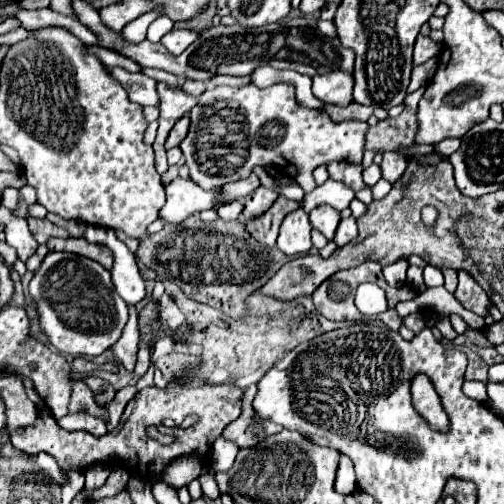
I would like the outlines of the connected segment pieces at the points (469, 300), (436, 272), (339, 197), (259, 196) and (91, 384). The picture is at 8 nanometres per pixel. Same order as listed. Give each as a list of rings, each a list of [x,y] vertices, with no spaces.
[[[458,271],[459,285],[455,291],[455,299],[469,311],[477,313],[479,317],[487,317],[489,315],[489,307],[491,307],[491,299],[489,295],[483,291],[483,287],[479,283],[475,283],[473,277],[469,277],[469,273]]]
[[[427,265],[423,281],[425,281],[425,287],[439,287],[439,285],[443,285],[443,273],[441,273],[441,269]]]
[[[327,179],[323,185],[317,185],[313,191],[309,191],[303,197],[303,209],[309,213],[315,205],[331,205],[337,211],[343,211],[345,207],[349,207],[351,199],[355,197],[353,189],[347,187],[345,183],[335,183],[333,179]]]
[[[257,187],[251,195],[245,197],[245,207],[243,207],[243,217],[253,217],[257,213],[267,211],[267,205],[271,205],[277,199],[277,193],[271,191],[269,187]]]
[[[85,377],[83,383],[87,383],[87,387],[93,391],[93,399],[95,399],[101,407],[105,407],[105,405],[115,397],[115,393],[117,393],[117,391],[113,389],[113,385],[107,383],[107,381],[101,379],[101,377]]]

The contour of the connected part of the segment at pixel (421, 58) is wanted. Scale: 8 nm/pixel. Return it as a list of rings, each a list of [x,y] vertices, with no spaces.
[[[419,35],[419,37],[417,37],[417,41],[415,41],[413,63],[415,63],[415,65],[421,65],[421,63],[425,63],[427,59],[435,57],[435,55],[439,53],[439,49],[441,49],[441,45],[439,45],[439,43],[431,41],[429,37],[423,37],[423,35]]]

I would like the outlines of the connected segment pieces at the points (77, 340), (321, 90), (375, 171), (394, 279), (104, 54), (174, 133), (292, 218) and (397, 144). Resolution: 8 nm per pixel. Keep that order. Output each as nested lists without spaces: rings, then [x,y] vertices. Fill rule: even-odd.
[[[49,253],[35,271],[29,291],[37,303],[43,333],[67,355],[101,355],[117,343],[129,319],[127,303],[119,299],[111,277],[103,275],[103,267],[73,253]]]
[[[331,71],[313,77],[313,93],[325,105],[347,107],[353,101],[353,75],[347,71]]]
[[[371,163],[371,167],[367,167],[363,171],[363,183],[365,185],[375,185],[379,179],[381,179],[381,169],[379,169],[379,165]]]
[[[401,259],[396,263],[383,268],[385,281],[389,285],[403,285],[406,282],[406,273],[409,267],[407,259]]]
[[[97,45],[87,47],[87,51],[95,53],[103,61],[105,67],[123,67],[127,71],[141,71],[141,67],[135,61],[131,61],[131,59],[127,59],[127,57],[115,53],[115,51],[109,51],[109,49],[103,49],[103,47],[97,47]]]
[[[185,115],[183,119],[179,119],[175,123],[175,127],[171,129],[169,133],[169,139],[165,143],[167,149],[173,149],[173,147],[179,147],[179,143],[183,141],[183,137],[187,137],[187,131],[189,131],[189,115]]]
[[[297,209],[289,213],[283,219],[277,247],[285,255],[297,255],[297,253],[309,253],[311,249],[311,223],[309,215],[303,209]]]
[[[427,85],[419,87],[417,91],[409,93],[405,97],[405,107],[399,117],[395,119],[383,119],[375,127],[367,131],[367,151],[401,151],[411,145],[415,145],[415,131],[417,131],[417,103],[423,95]]]

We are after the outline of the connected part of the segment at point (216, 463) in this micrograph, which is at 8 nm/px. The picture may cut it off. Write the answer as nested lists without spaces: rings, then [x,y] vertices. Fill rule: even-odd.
[[[219,437],[219,439],[215,441],[215,445],[213,445],[211,455],[209,455],[209,457],[211,457],[211,459],[209,459],[209,461],[211,461],[211,469],[213,469],[213,471],[227,471],[227,469],[233,465],[233,461],[235,461],[237,451],[239,451],[239,447],[237,447],[235,443]]]

